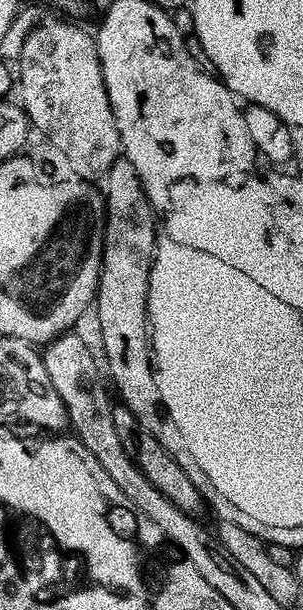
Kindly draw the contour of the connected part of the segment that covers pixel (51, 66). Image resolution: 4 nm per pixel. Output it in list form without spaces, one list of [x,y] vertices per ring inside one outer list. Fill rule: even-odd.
[[[41,20],[26,39],[26,47],[18,62],[19,104],[28,116],[29,122],[36,125],[56,144],[64,161],[73,169],[77,178],[85,182],[95,182],[95,177],[103,178],[108,169],[121,156],[118,123],[114,119],[114,111],[110,107],[110,95],[106,91],[106,83],[102,75],[102,67],[96,50],[96,38],[91,32],[71,25],[71,20]]]

